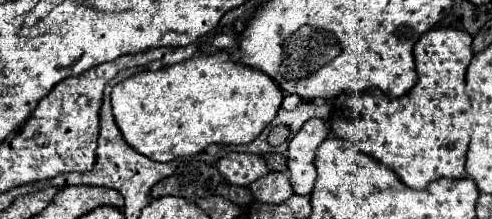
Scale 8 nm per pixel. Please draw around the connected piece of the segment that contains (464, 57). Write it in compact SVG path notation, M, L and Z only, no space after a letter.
M431 29L419 37L415 43L415 71L417 71L417 85L411 89L411 93L389 99L381 91L367 91L361 95L343 97L333 105L331 111L331 131L339 139L353 141L363 153L369 157L375 157L377 161L389 165L397 177L413 187L421 189L427 187L431 181L437 181L441 177L449 179L463 179L467 177L465 171L465 153L469 145L469 97L463 93L465 89L465 71L473 57L471 51L473 37L459 29Z

